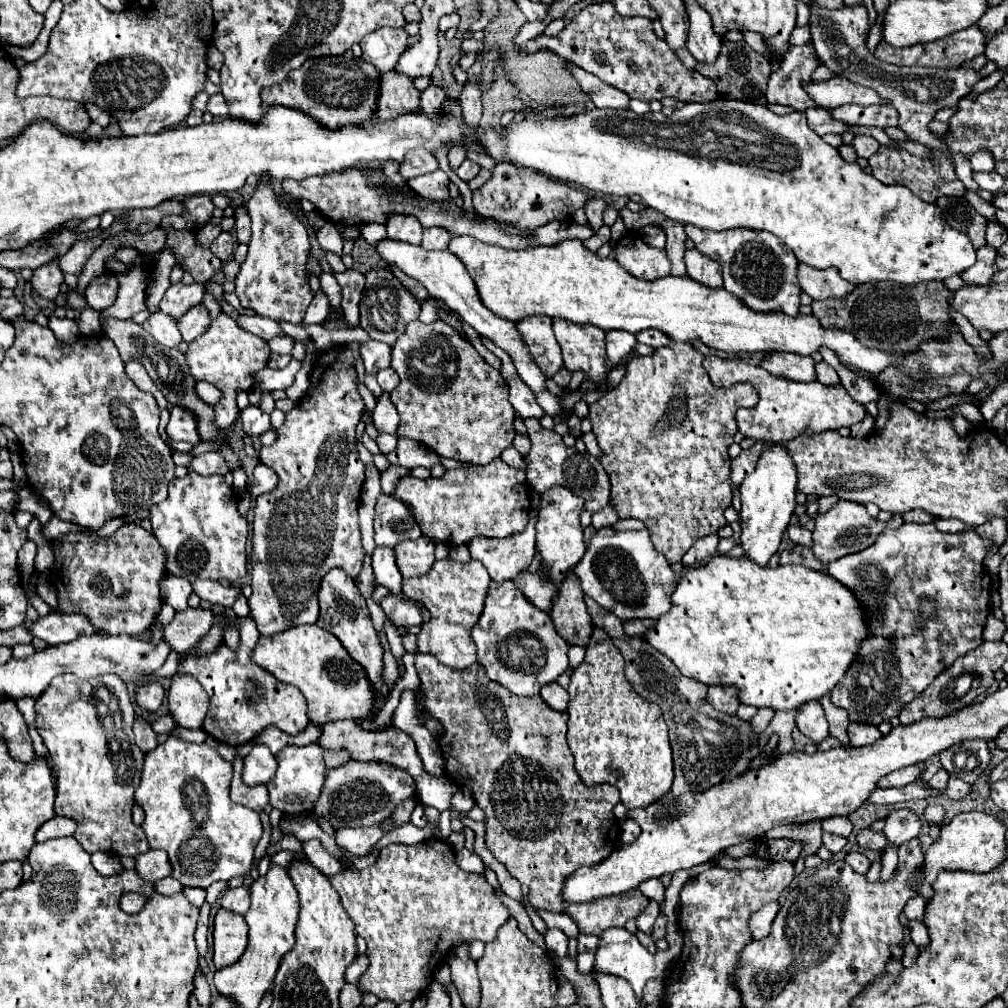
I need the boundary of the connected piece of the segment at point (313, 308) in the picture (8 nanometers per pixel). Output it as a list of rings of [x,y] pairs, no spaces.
[[[318,290],[316,296],[314,296],[314,300],[312,300],[312,304],[308,306],[306,316],[302,318],[300,326],[306,328],[310,324],[320,324],[320,322],[326,320],[326,316],[328,316],[328,298]]]

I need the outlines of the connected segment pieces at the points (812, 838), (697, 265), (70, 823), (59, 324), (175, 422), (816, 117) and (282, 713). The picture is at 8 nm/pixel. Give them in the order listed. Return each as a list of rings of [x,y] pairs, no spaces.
[[[812,820],[806,824],[792,824],[792,826],[782,826],[782,828],[774,828],[766,834],[768,838],[792,838],[792,840],[800,840],[804,842],[804,850],[800,854],[800,858],[794,862],[796,866],[796,874],[800,874],[804,870],[804,856],[818,852],[818,848],[822,846],[822,820]]]
[[[696,248],[694,250],[686,250],[686,272],[690,278],[694,278],[696,282],[712,288],[712,290],[718,290],[724,286],[724,280],[722,280],[722,272],[720,272],[720,264],[702,256]]]
[[[54,816],[50,822],[44,822],[38,832],[36,832],[36,842],[46,842],[52,838],[62,838],[62,836],[72,836],[74,834],[74,820],[70,818],[62,818],[62,816]]]
[[[50,314],[50,322],[48,322],[48,328],[54,332],[54,336],[62,342],[76,342],[78,338],[78,324],[74,320],[68,320],[68,318],[56,318],[54,314]]]
[[[174,406],[170,410],[166,434],[174,442],[190,442],[190,444],[200,442],[200,436],[198,436],[198,430],[196,430],[196,418],[188,410],[178,408],[178,406]]]
[[[818,106],[808,108],[808,110],[806,110],[806,118],[808,118],[808,126],[810,126],[812,130],[816,130],[820,136],[824,136],[824,134],[828,134],[828,132],[844,134],[846,128],[848,128],[848,126],[844,126],[842,122],[836,122],[826,108],[818,108]]]
[[[226,614],[214,616],[214,624],[222,626],[224,630],[236,626],[240,632],[238,648],[232,650],[226,646],[226,642],[220,642],[212,654],[200,656],[196,652],[188,654],[186,660],[178,666],[178,674],[190,674],[198,682],[204,682],[204,690],[210,696],[212,710],[208,712],[202,730],[216,738],[218,742],[226,742],[230,746],[244,744],[248,740],[254,740],[264,728],[276,726],[286,734],[298,734],[308,726],[306,716],[306,698],[302,692],[290,684],[278,682],[270,672],[260,668],[252,662],[252,644],[258,642],[260,632],[250,616],[246,618],[230,618]]]

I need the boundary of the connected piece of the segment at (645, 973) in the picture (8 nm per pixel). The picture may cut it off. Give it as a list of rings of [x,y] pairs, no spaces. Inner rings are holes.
[[[668,922],[666,926],[667,941],[669,944],[668,950],[658,950],[656,954],[649,952],[638,942],[638,938],[634,934],[630,934],[626,928],[610,928],[606,930],[602,936],[600,936],[600,946],[598,946],[598,952],[596,952],[596,962],[594,962],[594,968],[600,970],[600,972],[606,972],[606,974],[614,974],[614,976],[620,976],[620,978],[626,978],[636,994],[638,1000],[642,1000],[642,990],[644,990],[644,984],[650,980],[650,978],[656,978],[656,980],[664,980],[666,972],[668,972],[668,966],[674,964],[676,956],[680,956],[682,948],[684,946],[683,932],[675,922]]]

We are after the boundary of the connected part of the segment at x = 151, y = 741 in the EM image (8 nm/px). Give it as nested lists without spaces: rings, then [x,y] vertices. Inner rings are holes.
[[[136,718],[134,736],[136,736],[136,744],[138,744],[138,748],[142,748],[142,752],[150,752],[150,750],[154,750],[154,748],[158,746],[156,734],[152,732],[150,724],[144,722],[144,720],[138,720],[138,718]]]

